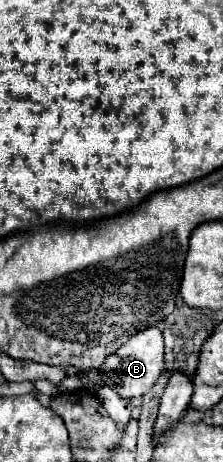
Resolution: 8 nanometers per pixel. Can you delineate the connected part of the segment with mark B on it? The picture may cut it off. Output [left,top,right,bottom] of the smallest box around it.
[102,326,164,398]

